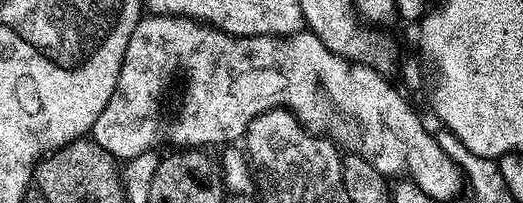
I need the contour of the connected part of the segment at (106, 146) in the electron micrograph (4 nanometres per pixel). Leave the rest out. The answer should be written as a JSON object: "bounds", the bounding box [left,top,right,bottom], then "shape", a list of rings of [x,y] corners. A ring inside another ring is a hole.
{"bounds":[90,16,340,159],"shape":[[[141,16],[140,22],[134,27],[134,35],[130,35],[130,43],[126,43],[126,55],[122,59],[114,95],[110,95],[110,103],[106,103],[102,115],[98,115],[90,130],[91,140],[98,142],[107,156],[109,153],[119,159],[137,157],[147,152],[160,133],[160,121],[156,118],[160,113],[157,102],[176,65],[181,65],[188,72],[188,102],[172,125],[172,141],[176,144],[173,146],[223,147],[239,142],[247,134],[252,120],[271,109],[290,110],[305,129],[320,135],[324,135],[328,127],[340,129],[340,121],[336,121],[332,105],[328,105],[328,101],[324,101],[324,93],[320,93],[320,77],[316,77],[320,61],[328,57],[328,48],[311,31],[301,31],[285,38],[233,37],[231,33],[224,33],[191,17]]]}

